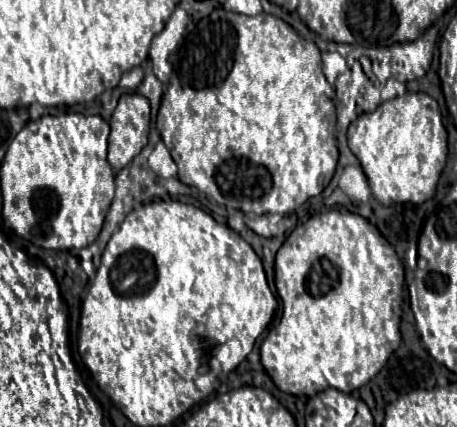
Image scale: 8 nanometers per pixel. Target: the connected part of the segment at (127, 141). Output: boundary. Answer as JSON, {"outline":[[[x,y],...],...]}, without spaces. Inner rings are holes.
{"outline":[[[121,95],[119,105],[111,117],[109,135],[109,165],[119,171],[147,145],[151,109],[143,95]]]}

